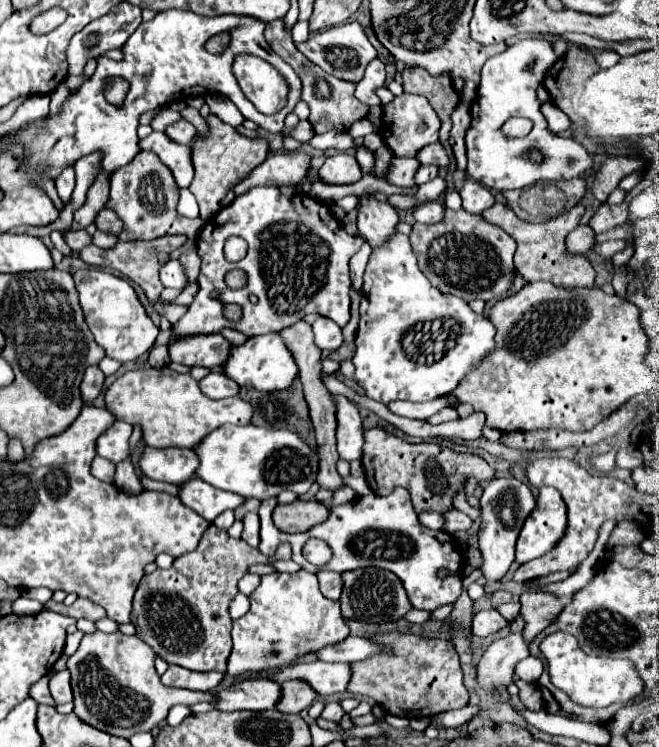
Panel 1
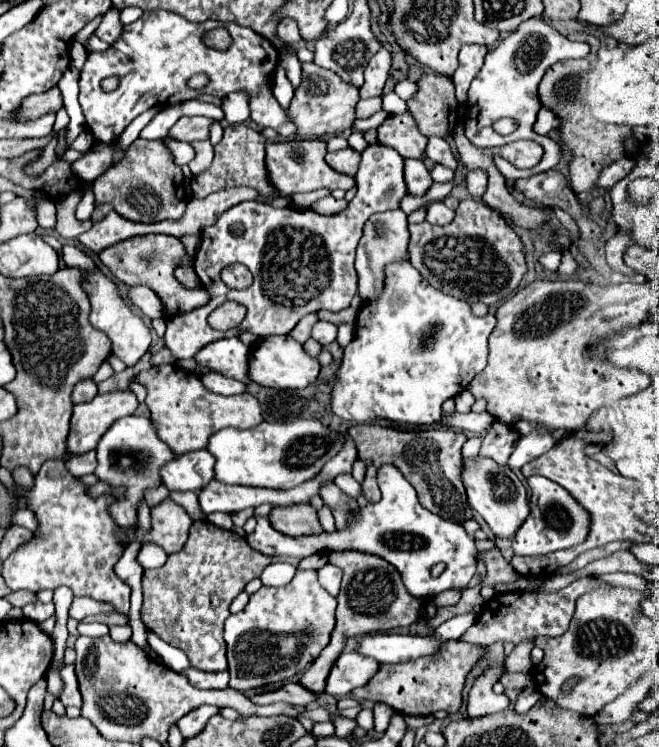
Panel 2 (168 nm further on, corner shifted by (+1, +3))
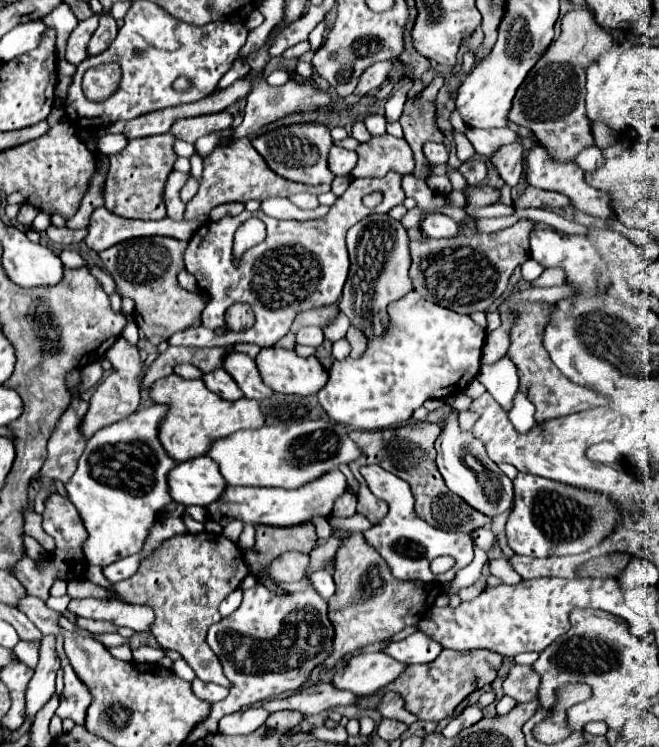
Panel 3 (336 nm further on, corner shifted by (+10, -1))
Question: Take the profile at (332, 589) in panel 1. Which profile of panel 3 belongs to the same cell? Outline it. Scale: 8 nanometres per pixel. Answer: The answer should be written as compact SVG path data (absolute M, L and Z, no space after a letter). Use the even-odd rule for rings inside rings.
M317 571L317 573L313 573L311 581L313 581L313 587L317 589L317 593L323 599L329 599L335 593L335 583L333 583L333 577L331 577L329 571Z

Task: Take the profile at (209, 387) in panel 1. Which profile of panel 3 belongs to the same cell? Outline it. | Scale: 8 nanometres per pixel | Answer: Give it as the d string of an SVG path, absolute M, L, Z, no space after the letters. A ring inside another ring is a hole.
M215 369L207 375L203 375L203 383L209 391L217 393L219 397L227 399L227 401L237 401L243 397L241 389L237 387L237 383L223 371L223 369Z

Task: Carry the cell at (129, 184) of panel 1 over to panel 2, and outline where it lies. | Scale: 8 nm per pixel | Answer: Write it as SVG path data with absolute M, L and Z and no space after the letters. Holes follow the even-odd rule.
M136 139L124 157L94 181L96 203L112 203L112 207L130 221L154 223L164 219L180 219L186 211L184 175L162 139Z

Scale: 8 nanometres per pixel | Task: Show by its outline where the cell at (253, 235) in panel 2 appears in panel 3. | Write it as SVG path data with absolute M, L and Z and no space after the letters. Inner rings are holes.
M389 171L383 179L365 177L353 179L349 189L339 197L331 211L321 219L309 221L279 221L267 217L263 211L243 211L235 217L227 215L219 221L207 221L191 237L185 251L185 269L195 275L197 285L203 293L209 293L211 301L201 315L199 327L189 327L167 339L169 345L183 347L229 347L235 343L255 343L259 347L273 347L283 335L289 333L293 319L307 309L317 309L325 305L339 303L341 289L349 271L349 257L345 249L345 233L357 221L371 213L387 213L395 205L401 205L405 193L401 189L401 175ZM371 191L383 191L385 199L375 209L369 211L361 201ZM259 217L267 225L267 237L263 243L247 249L239 263L233 263L233 235L237 227L249 219ZM233 303L249 303L255 313L255 325L247 333L227 333L215 335L213 329L225 327L225 311Z

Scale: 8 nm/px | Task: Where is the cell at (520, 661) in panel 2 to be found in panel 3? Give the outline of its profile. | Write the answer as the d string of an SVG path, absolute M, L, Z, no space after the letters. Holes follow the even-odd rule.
M513 665L507 679L503 681L505 695L513 697L517 703L537 699L539 689L539 675L529 665Z

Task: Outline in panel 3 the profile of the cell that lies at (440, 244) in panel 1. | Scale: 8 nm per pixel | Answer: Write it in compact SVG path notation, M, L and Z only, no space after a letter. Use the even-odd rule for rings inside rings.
M467 217L457 223L463 231L453 239L433 239L425 237L419 229L409 229L409 277L413 281L413 289L425 299L457 313L469 315L473 311L487 311L493 301L507 291L513 271L527 261L533 223L535 221L523 219L503 231L481 233L475 219Z

